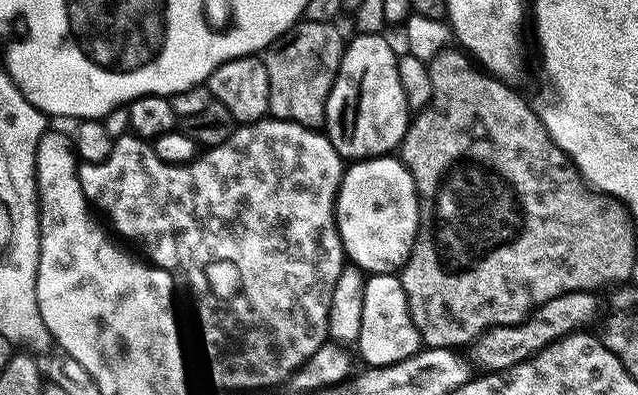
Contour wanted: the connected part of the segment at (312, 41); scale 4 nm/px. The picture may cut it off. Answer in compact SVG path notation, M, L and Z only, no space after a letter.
M302 20L264 51L269 76L269 114L272 117L314 128L324 127L327 98L331 96L347 45L335 27L333 22Z

